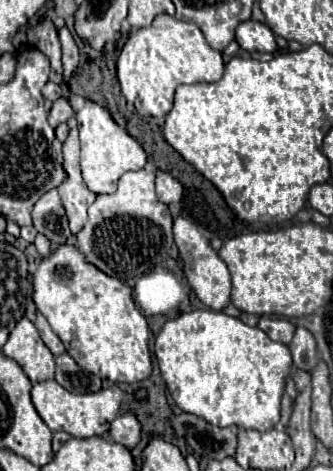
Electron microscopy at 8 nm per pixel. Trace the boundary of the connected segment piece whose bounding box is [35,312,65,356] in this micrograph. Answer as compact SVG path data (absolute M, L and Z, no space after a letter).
M37 312L37 320L35 320L35 326L37 326L37 330L39 330L39 334L41 334L41 340L45 342L45 346L51 350L51 354L53 356L59 356L59 354L63 354L65 352L65 346L63 346L63 342L57 338L57 334L51 330L51 326L49 326L49 322Z

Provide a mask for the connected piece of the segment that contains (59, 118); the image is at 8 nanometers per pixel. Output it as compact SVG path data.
M61 96L61 98L57 98L57 100L53 102L53 108L51 108L51 112L49 112L49 124L55 128L57 124L67 122L73 114L75 114L75 110L73 110L73 106L71 106L71 100L65 98L65 96Z

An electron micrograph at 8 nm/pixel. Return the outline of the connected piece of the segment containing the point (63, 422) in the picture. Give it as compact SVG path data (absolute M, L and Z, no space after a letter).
M45 380L33 386L31 390L31 400L41 416L41 420L51 428L51 430L63 430L75 438L91 438L91 436L105 436L109 430L109 424L113 418L119 414L121 406L121 390L117 386L105 388L95 394L71 394L63 386L59 386L55 380Z

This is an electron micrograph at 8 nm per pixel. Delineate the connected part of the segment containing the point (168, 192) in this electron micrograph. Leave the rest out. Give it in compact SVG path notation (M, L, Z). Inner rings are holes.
M157 170L157 180L155 180L155 190L157 190L157 196L163 204L173 204L173 202L179 202L181 196L183 196L183 186L179 180L175 180L171 174L167 172L161 172Z

